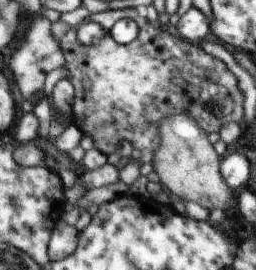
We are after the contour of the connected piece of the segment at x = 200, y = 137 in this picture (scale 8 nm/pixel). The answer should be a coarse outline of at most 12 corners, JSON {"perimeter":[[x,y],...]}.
{"perimeter":[[193,118],[161,121],[161,184],[210,212],[230,207],[222,159]]}

